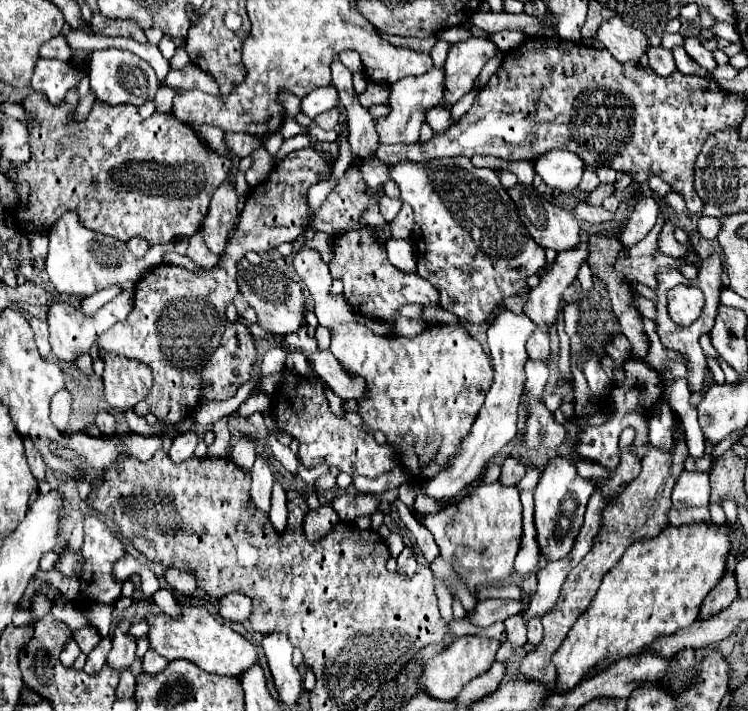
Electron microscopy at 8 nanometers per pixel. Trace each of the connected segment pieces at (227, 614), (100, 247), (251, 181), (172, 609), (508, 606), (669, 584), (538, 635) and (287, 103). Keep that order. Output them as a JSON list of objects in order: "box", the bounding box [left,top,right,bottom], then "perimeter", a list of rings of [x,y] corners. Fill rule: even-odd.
[{"box":[220,595,252,623],"perimeter":[[[240,595],[240,597],[222,597],[220,599],[220,615],[226,621],[244,623],[250,617],[250,609],[252,609],[252,601],[246,595]]]},{"box":[46,213,166,299],"perimeter":[[[74,213],[62,215],[56,221],[56,225],[52,225],[48,237],[50,237],[50,247],[46,259],[46,273],[54,289],[58,293],[76,295],[80,299],[86,299],[100,289],[108,289],[112,285],[124,285],[130,283],[132,279],[140,279],[160,263],[160,253],[166,251],[164,245],[156,245],[148,251],[148,257],[138,259],[130,253],[124,241],[82,227],[74,217]]]},{"box":[246,147,274,187],"perimeter":[[[258,147],[254,153],[252,153],[252,167],[246,171],[246,181],[250,187],[256,187],[258,183],[266,181],[266,177],[272,173],[274,169],[274,159],[272,155],[266,151],[266,147]]]},{"box":[152,589,180,617],"perimeter":[[[158,589],[158,591],[152,595],[152,601],[154,601],[164,613],[168,613],[170,617],[178,617],[178,615],[180,615],[178,599],[176,599],[174,591],[170,591],[170,589]]]},{"box":[472,599,524,627],"perimeter":[[[484,599],[476,605],[472,623],[478,627],[488,627],[496,621],[506,621],[512,615],[520,615],[524,609],[522,601],[512,599]]]},{"box":[552,523,732,691],"perimeter":[[[690,523],[682,527],[668,525],[654,539],[634,541],[634,545],[630,545],[630,549],[626,549],[626,553],[622,555],[622,561],[614,569],[610,569],[610,573],[606,573],[586,613],[574,623],[564,643],[552,655],[552,663],[558,671],[556,691],[570,691],[580,681],[594,677],[600,671],[600,663],[614,663],[632,653],[642,653],[660,637],[670,637],[676,631],[690,627],[696,621],[700,605],[706,599],[708,591],[722,579],[726,571],[726,555],[730,553],[730,545],[732,541],[728,525],[718,527],[714,523]]]},{"box":[526,619,542,645],"perimeter":[[[532,619],[526,627],[528,627],[528,641],[538,645],[542,641],[542,623],[540,623],[540,619]]]},{"box":[282,93,300,117],"perimeter":[[[286,93],[286,97],[282,97],[282,105],[284,105],[284,111],[288,117],[296,117],[300,113],[300,99],[294,97],[292,93],[290,95]]]}]

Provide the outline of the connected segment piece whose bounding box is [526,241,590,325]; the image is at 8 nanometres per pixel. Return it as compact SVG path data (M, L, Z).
M580 241L574 249L560 251L556 261L540 275L540 285L530 289L530 301L526 303L526 315L538 325L550 325L556 321L562 295L566 287L576 279L580 263L590 255L590 243Z

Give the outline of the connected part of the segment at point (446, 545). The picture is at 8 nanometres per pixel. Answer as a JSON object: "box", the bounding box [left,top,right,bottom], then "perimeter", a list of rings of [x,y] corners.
{"box":[420,481,522,591],"perimeter":[[[498,481],[490,485],[480,485],[472,495],[468,495],[460,503],[450,505],[448,509],[434,515],[422,515],[420,521],[432,531],[440,547],[440,557],[454,567],[460,583],[464,583],[470,591],[476,591],[478,587],[488,583],[502,583],[512,573],[514,557],[522,541],[522,503],[516,487],[506,487]]]}

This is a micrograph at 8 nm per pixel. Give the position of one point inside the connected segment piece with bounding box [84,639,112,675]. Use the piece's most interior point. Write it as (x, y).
(97, 658)

